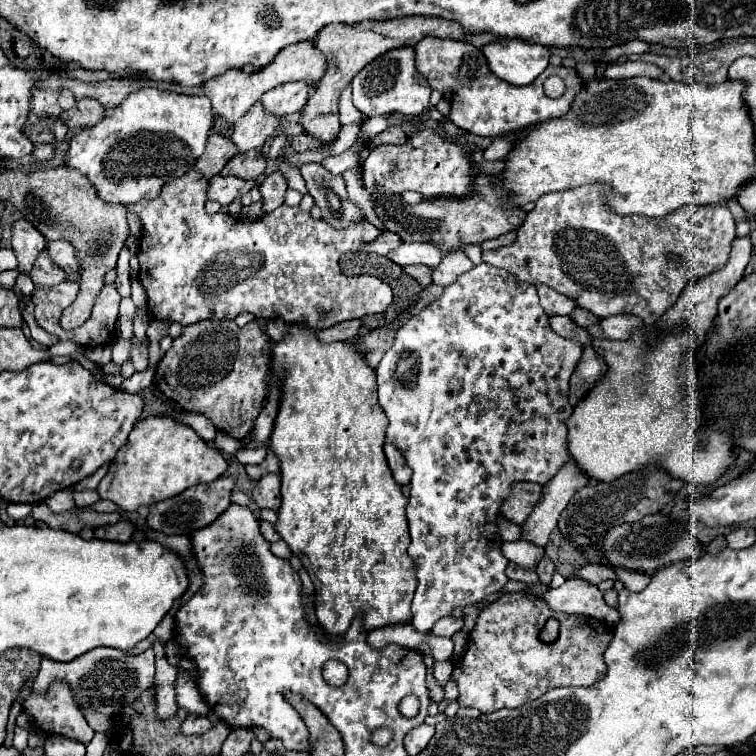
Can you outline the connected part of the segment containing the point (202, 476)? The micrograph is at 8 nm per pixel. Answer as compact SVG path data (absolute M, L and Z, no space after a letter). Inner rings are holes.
M149 416L135 424L127 444L117 452L107 476L97 492L101 498L115 502L121 510L133 512L139 506L155 504L169 496L181 494L193 484L217 480L227 470L227 460L219 450L207 446L193 428L167 416Z

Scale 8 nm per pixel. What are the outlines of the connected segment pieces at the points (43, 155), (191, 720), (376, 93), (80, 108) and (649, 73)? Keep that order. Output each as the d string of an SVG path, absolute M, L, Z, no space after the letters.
M35 142L33 156L35 156L39 162L51 160L51 158L55 156L55 146L53 146L53 144L45 144L45 142Z
M189 714L187 716L187 720L183 722L183 732L187 734L187 730L189 730L189 734L203 734L203 732L207 732L209 728L211 728L213 724L211 724L211 720L207 718L207 716L199 716L199 714Z
M409 46L389 50L389 52L381 54L377 60L369 62L353 78L351 86L353 86L353 104L367 118L391 114L391 112L399 112L399 114L405 114L405 116L419 116L427 110L429 96L431 96L431 86L417 72L415 52Z
M83 98L83 100L77 100L71 110L61 112L59 118L63 120L63 124L67 124L67 128L91 128L103 116L105 116L105 110L101 108L101 104L97 104L97 100Z
M623 62L623 64L609 64L605 70L605 78L631 78L631 76L647 76L647 78L661 78L663 70L647 64L647 62Z

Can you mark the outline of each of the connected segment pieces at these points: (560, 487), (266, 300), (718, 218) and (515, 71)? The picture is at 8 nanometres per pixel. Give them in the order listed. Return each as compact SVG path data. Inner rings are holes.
M567 462L555 476L543 486L541 500L535 510L527 516L522 528L522 539L545 548L549 542L551 530L557 526L557 518L571 500L571 496L587 486L587 476L577 468L575 462Z
M191 168L185 176L181 178L173 178L169 184L165 184L165 188L161 190L161 194L153 200L139 200L135 204L129 204L129 212L137 214L141 218L143 224L143 234L141 234L141 242L139 242L139 282L145 288L147 294L147 306L149 312L153 314L155 320L169 320L169 322L179 322L179 324L195 324L197 320L223 320L223 318L235 318L241 312L251 312L257 318L281 318L287 324L307 324L309 328L329 328L337 322L345 322L345 320L353 320L353 318L363 318L367 314L381 314L393 300L391 288L375 278L375 276L345 276L339 268L339 256L345 252L357 252L359 246L373 242L379 236L379 230L373 224L359 224L359 226L351 226L345 230L333 230L333 226L325 224L325 220L315 220L311 218L309 212L303 212L301 208L291 208L291 206L281 206L271 214L263 214L257 220L249 222L247 218L241 216L231 216L225 212L217 212L217 214L207 214L205 212L205 200L207 200L207 188L209 188L209 180L205 176L201 176L201 172L197 172L195 168Z
M593 184L541 196L535 202L535 208L527 214L525 224L521 224L517 230L515 244L485 252L483 260L515 274L519 280L529 284L547 284L559 294L569 296L577 306L593 312L597 318L613 314L635 314L647 326L653 326L665 314L665 310L677 302L687 284L725 266L725 260L729 258L729 244L735 238L735 220L725 204L691 204L675 210L665 218L617 216L603 202L603 192L603 186ZM671 254L679 256L683 264L671 262Z
M517 38L491 42L481 50L487 58L489 70L513 86L531 84L549 64L547 46L529 44Z

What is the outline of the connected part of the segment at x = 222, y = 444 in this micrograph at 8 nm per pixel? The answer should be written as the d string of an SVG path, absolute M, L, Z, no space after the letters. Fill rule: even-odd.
M217 432L217 436L215 436L215 444L217 444L217 448L223 450L223 452L237 452L237 450L243 446L243 442L245 442L245 440L233 438L231 434L227 436L225 432Z

